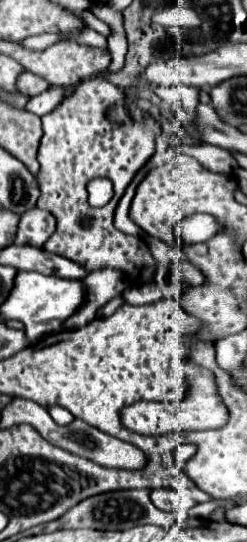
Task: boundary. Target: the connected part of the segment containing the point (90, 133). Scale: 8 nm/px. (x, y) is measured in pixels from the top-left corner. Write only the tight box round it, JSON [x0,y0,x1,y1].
[37,77,161,282]

